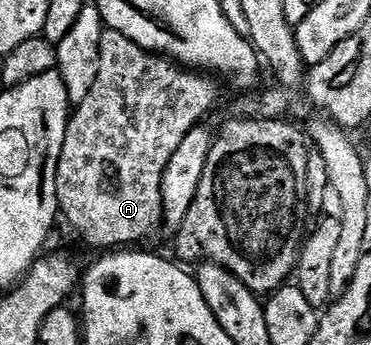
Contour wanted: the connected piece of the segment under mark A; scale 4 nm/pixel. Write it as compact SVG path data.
M103 31L100 38L100 70L96 74L96 82L92 85L92 90L84 102L80 102L73 109L70 121L66 124L66 133L64 134L64 146L60 154L58 163L58 173L56 174L56 194L58 195L58 206L61 219L70 223L70 228L86 244L91 244L98 250L118 250L123 246L138 246L145 236L150 236L157 230L158 224L163 223L162 214L162 179L164 170L176 154L176 146L184 142L184 138L191 130L199 127L202 120L214 108L214 88L197 71L187 70L155 53L147 52L136 42L124 38L124 34L119 32Z

